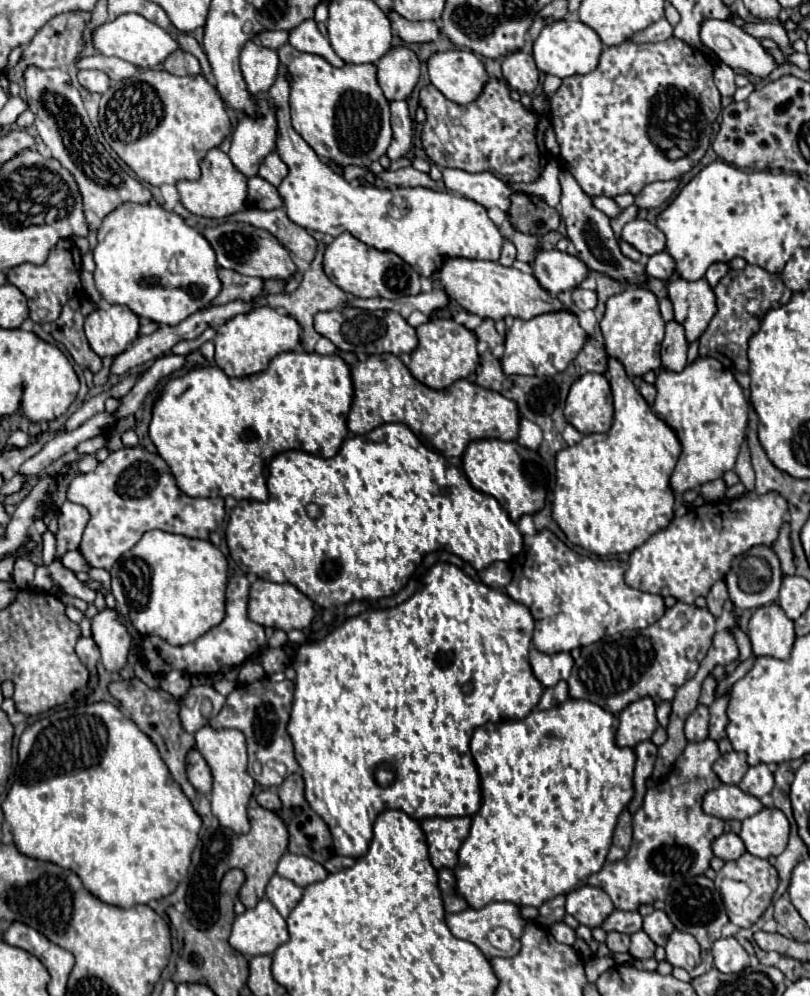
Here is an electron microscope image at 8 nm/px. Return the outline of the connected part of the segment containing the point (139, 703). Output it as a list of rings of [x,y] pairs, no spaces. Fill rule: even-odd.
[[[130,679],[130,681],[118,681],[110,685],[110,693],[122,703],[122,709],[130,715],[130,719],[150,737],[150,741],[158,747],[160,757],[164,759],[166,767],[170,769],[174,781],[180,785],[180,789],[184,791],[184,795],[194,803],[196,799],[196,791],[194,787],[188,783],[186,779],[186,753],[194,747],[194,735],[186,733],[180,725],[180,717],[178,717],[178,701],[168,695],[166,691],[154,691],[150,687],[146,687],[140,679]]]

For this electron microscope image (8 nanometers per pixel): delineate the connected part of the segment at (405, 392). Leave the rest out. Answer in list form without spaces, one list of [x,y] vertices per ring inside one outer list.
[[[392,353],[370,355],[366,361],[358,362],[352,369],[352,381],[354,405],[348,413],[348,429],[354,435],[364,435],[384,423],[404,423],[416,437],[424,439],[444,457],[460,457],[466,445],[476,439],[518,439],[520,415],[512,399],[466,379],[458,379],[446,389],[430,389],[416,381],[406,365]]]

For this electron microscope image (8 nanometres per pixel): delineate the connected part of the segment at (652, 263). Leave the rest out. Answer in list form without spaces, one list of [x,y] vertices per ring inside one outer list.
[[[666,251],[650,255],[646,261],[646,273],[656,279],[668,279],[674,273],[674,269],[674,261]]]

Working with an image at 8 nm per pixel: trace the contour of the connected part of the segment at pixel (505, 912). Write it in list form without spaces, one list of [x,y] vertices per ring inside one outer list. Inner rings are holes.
[[[508,901],[490,903],[482,909],[466,909],[462,913],[446,915],[446,921],[454,937],[474,943],[488,959],[516,955],[520,949],[520,935],[526,925],[520,915],[520,907],[510,905]],[[496,927],[506,927],[512,933],[514,945],[510,951],[500,951],[488,941],[488,933]]]

